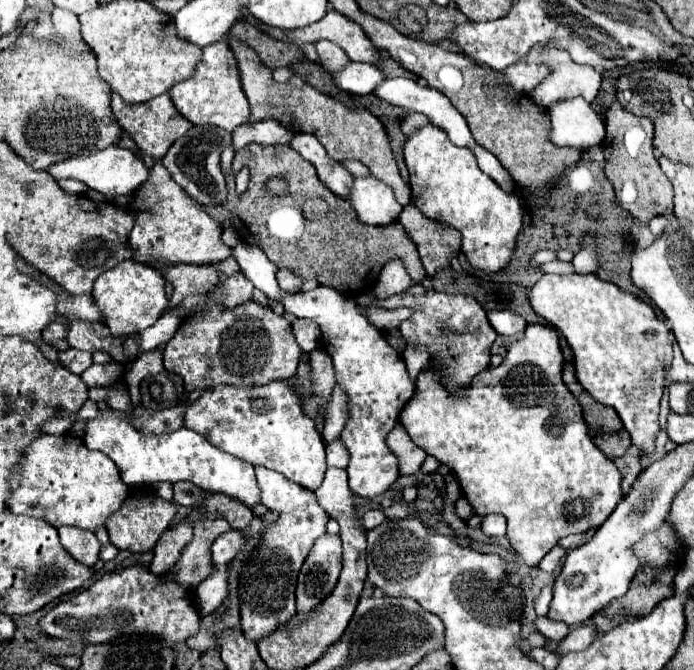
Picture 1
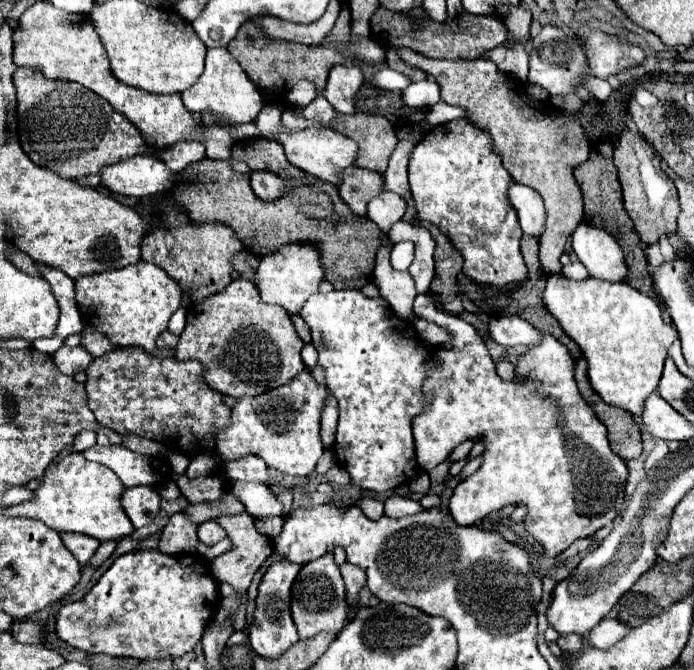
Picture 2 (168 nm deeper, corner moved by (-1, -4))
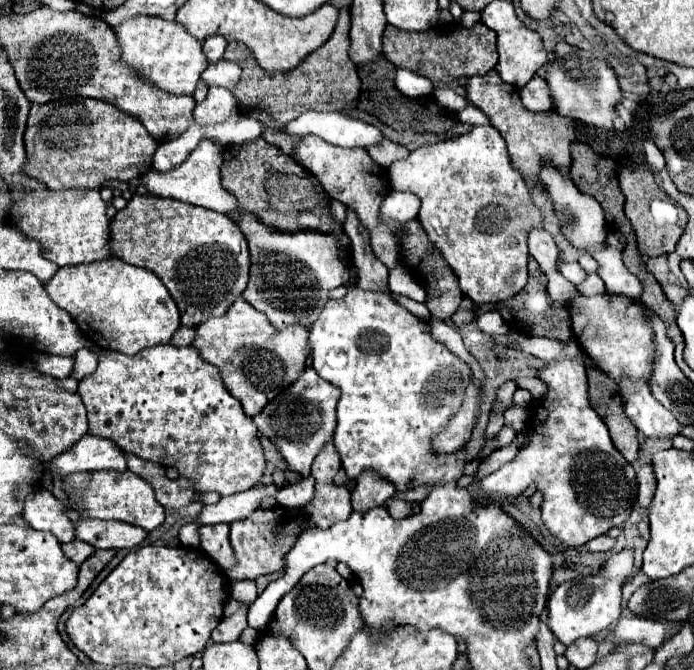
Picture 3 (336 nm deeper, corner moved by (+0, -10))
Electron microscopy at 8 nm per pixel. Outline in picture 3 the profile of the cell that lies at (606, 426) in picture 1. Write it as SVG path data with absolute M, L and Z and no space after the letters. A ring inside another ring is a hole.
M587 368L589 378L589 404L601 416L605 426L611 432L611 440L615 448L627 462L639 458L639 432L629 422L623 412L623 402L615 392L615 384L597 368Z

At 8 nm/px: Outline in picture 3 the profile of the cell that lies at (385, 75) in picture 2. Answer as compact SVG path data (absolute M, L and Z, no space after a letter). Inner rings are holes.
M397 68L395 88L397 88L403 96L415 98L415 96L425 96L425 94L431 94L433 84L431 84L427 78L423 78L423 76L417 76L417 74L409 72L409 70Z

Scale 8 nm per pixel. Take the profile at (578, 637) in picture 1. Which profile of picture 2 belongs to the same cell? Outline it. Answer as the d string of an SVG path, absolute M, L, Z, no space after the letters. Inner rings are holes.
M606 618L602 620L602 624L598 624L598 628L594 628L588 634L588 642L596 648L610 648L614 646L618 640L622 640L626 636L626 632L630 632L632 626L622 624L618 618Z

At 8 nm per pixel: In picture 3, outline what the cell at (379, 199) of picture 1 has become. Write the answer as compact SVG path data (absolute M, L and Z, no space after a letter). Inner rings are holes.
M391 190L381 208L379 208L379 218L383 222L409 222L413 218L417 218L417 212L419 212L419 198L411 192L395 192Z

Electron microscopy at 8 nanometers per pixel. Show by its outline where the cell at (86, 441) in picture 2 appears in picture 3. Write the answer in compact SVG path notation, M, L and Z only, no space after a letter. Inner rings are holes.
M161 344L145 348L135 356L111 350L95 352L99 356L99 366L93 374L85 376L77 388L87 408L91 436L113 440L125 452L177 468L181 476L195 482L197 496L205 492L219 492L221 496L229 496L233 492L249 490L259 482L261 474L265 472L265 460L257 438L257 428L251 418L245 416L241 402L235 400L221 384L219 370L203 362L195 348L175 348ZM103 356L111 356L111 362L101 362Z

